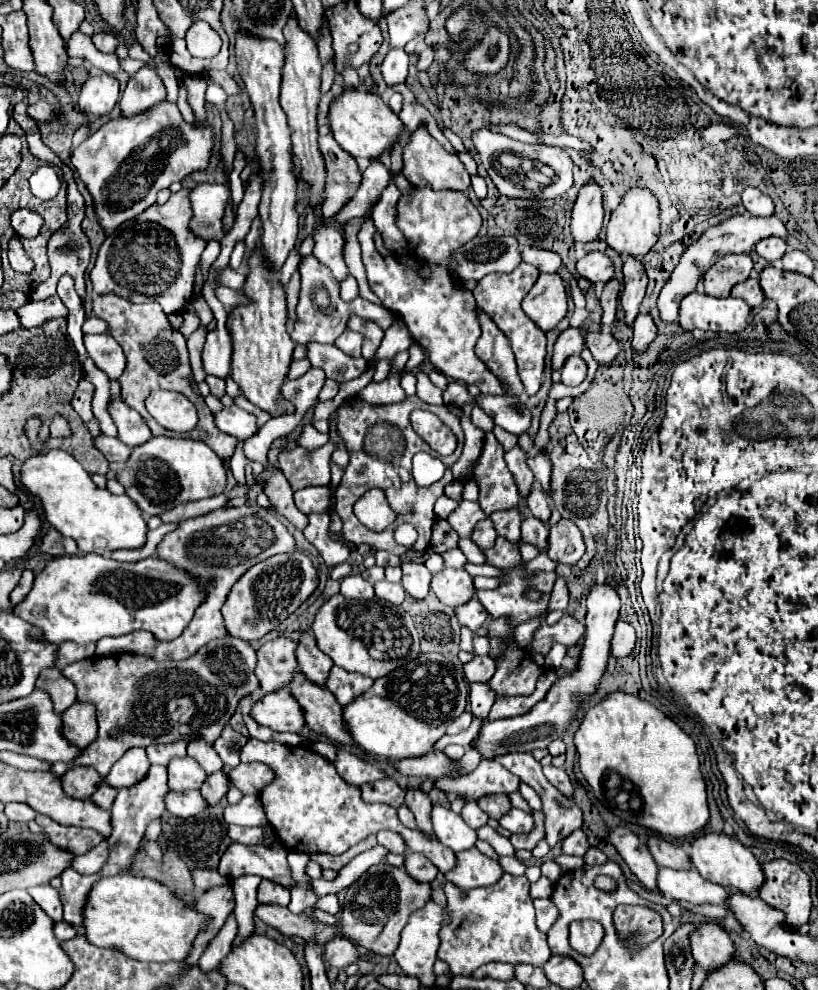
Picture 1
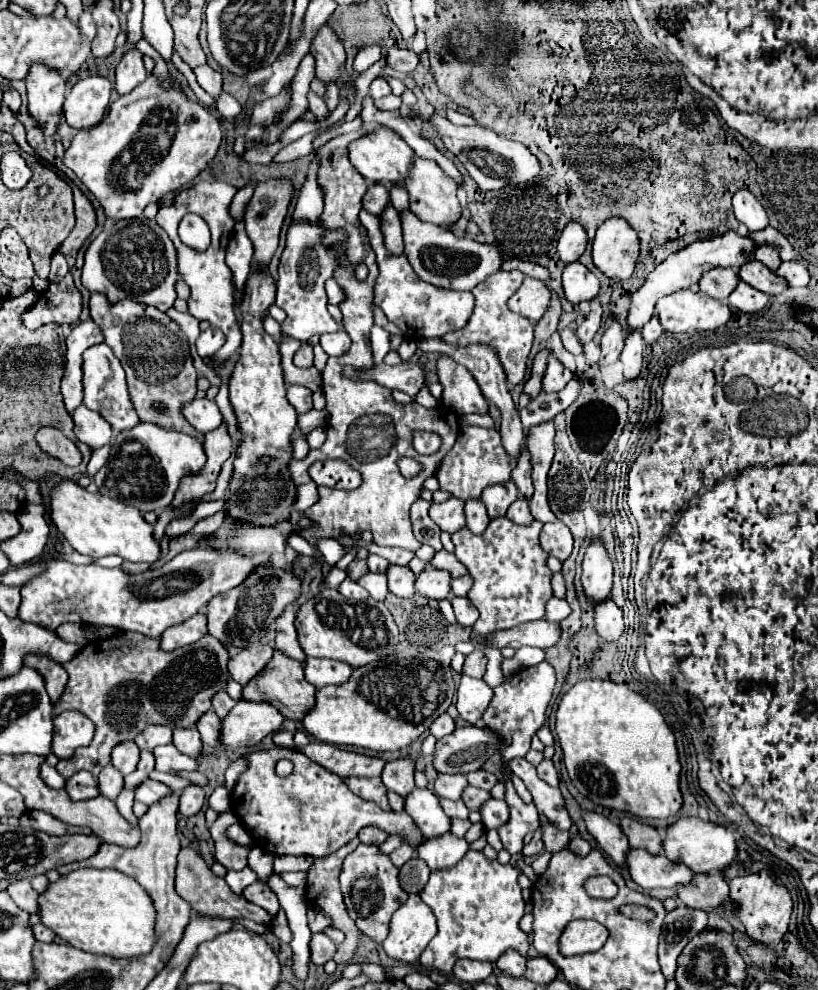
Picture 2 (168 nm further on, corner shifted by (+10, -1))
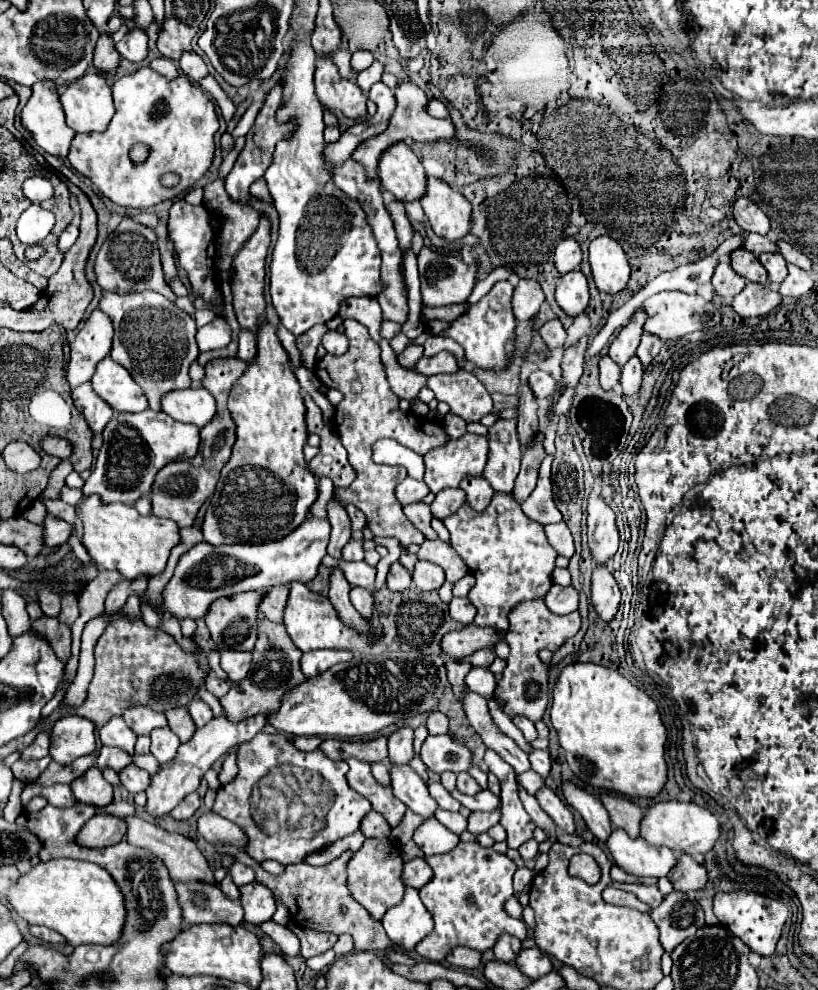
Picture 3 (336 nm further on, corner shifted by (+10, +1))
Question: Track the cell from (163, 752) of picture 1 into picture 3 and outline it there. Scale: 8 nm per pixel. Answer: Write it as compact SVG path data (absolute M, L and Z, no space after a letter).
M134 706L124 710L122 718L126 720L126 724L140 736L140 734L150 734L154 728L166 726L166 716L162 712L150 710L146 706Z

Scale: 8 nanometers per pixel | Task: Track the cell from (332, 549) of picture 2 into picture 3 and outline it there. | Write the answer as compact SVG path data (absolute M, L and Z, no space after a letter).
M308 518L300 524L286 540L276 544L234 544L234 546L212 546L198 542L178 562L172 580L166 584L162 596L164 606L156 610L160 616L172 612L176 618L202 618L210 604L222 596L234 596L250 590L266 590L278 584L310 582L318 574L318 566L326 556L330 540L330 524L326 518Z

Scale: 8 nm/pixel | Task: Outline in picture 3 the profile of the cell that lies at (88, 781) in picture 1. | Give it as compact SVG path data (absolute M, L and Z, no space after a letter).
M92 766L84 776L74 780L74 784L70 784L70 788L72 788L72 794L78 802L94 804L100 808L112 804L112 798L114 798L112 786L104 780L98 766Z

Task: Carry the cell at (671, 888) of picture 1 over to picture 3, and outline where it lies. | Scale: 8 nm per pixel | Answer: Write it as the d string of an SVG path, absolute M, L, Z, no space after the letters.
M614 828L606 840L614 862L634 876L666 876L676 864L676 854L670 848L652 846L646 840L630 838L622 828Z

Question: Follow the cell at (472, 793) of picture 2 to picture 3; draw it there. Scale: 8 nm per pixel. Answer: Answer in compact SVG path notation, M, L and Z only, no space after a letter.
M458 772L456 788L458 788L462 794L470 794L470 796L474 796L474 794L478 794L478 792L480 792L478 784L472 780L472 776L470 776L468 772Z

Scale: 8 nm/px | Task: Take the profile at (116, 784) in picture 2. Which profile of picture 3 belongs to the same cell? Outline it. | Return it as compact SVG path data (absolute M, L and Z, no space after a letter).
M102 746L98 752L98 768L102 766L112 766L116 772L122 770L122 766L132 762L132 756L120 748L110 748L110 746Z

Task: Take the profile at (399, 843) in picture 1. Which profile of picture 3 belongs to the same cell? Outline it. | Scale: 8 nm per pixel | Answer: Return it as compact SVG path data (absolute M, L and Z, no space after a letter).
M370 810L370 812L362 818L360 830L364 832L366 838L388 838L388 836L390 836L390 826L388 826L386 820L384 820L378 812L374 812L374 810Z

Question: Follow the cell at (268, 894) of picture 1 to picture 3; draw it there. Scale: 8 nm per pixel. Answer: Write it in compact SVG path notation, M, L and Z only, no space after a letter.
M250 882L240 888L240 902L244 908L244 920L250 924L262 924L270 920L276 910L272 892L258 882Z

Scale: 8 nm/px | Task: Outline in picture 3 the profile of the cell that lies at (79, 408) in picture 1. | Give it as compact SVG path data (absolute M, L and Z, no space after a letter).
M96 308L70 344L70 362L66 376L72 388L92 378L98 362L110 354L112 336L112 320Z

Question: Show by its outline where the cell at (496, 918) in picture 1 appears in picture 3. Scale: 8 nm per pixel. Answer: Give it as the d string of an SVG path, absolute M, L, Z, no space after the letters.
M472 840L460 842L446 854L428 856L426 862L432 866L434 878L418 892L422 904L432 914L434 930L416 944L418 956L430 962L444 962L456 946L486 952L502 932L510 932L520 940L526 938L526 924L504 912L504 902L514 894L512 876L516 872L516 864L506 854L498 854L494 848L484 848Z

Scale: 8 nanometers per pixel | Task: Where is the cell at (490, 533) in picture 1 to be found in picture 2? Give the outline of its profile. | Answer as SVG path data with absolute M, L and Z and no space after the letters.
M466 502L464 512L466 512L466 528L474 534L482 534L490 522L482 502Z

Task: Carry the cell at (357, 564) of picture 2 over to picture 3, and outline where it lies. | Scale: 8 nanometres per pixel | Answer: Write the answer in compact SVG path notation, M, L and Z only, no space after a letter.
M350 540L344 548L342 548L342 558L344 560L364 560L364 548L362 548L364 540Z

